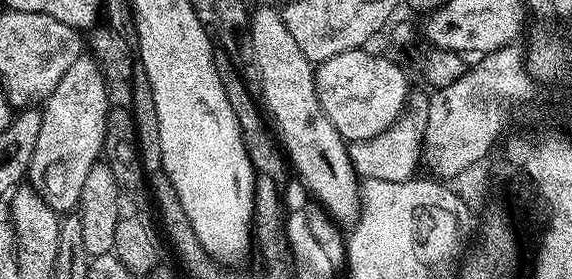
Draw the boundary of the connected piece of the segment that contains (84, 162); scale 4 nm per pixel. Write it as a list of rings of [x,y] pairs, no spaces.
[[[90,55],[73,59],[69,71],[61,75],[61,83],[42,102],[43,118],[32,153],[29,185],[53,212],[67,215],[78,206],[85,175],[103,152],[108,108],[105,79]]]

